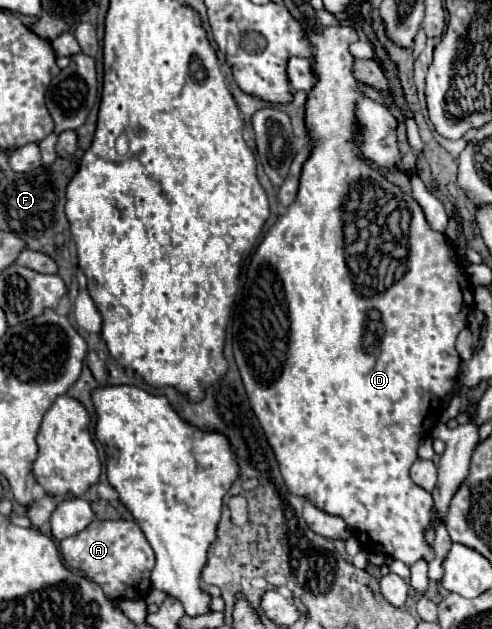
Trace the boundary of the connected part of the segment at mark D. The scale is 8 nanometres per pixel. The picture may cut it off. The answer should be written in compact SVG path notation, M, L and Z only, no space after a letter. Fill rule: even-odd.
M327 26L327 28L315 28L315 32L309 32L309 42L315 48L315 60L313 70L319 78L317 86L309 92L307 98L307 126L311 130L311 138L315 142L309 160L303 166L301 172L301 184L297 200L287 208L287 212L269 228L263 242L259 244L257 252L251 258L249 270L247 270L247 284L243 288L243 294L237 302L235 316L233 316L233 354L235 362L239 366L243 386L247 390L249 404L265 432L265 438L269 446L275 452L281 476L285 480L285 486L289 494L307 498L311 504L315 504L319 510L331 516L339 516L347 522L351 532L357 536L359 544L367 552L379 552L385 556L391 556L395 560L401 560L403 564L411 566L421 556L433 558L433 548L427 546L423 538L423 530L429 526L431 506L433 498L427 490L419 488L409 478L409 468L417 460L417 446L419 440L425 438L437 418L439 418L439 400L447 392L451 392L457 374L461 358L455 350L457 334L467 326L467 316L475 308L473 302L473 286L463 274L461 266L457 264L457 256L453 246L443 238L443 234L433 232L423 216L423 210L413 200L411 194L401 192L397 186L393 186L387 178L383 178L379 172L371 170L365 160L361 158L353 134L357 130L353 106L357 98L361 96L363 84L359 84L353 78L353 56L349 54L349 44L357 42L357 30L351 26ZM359 238L365 238L367 242L359 242Z

